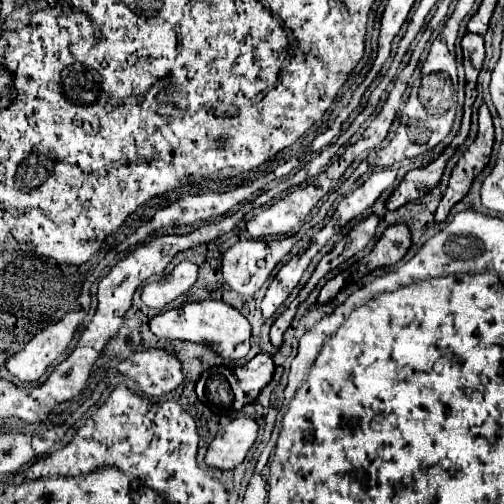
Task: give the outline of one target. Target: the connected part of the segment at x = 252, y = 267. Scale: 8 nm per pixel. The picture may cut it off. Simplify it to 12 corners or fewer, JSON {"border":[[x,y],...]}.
{"border":[[240,241],[222,255],[222,277],[254,295],[297,242]]}

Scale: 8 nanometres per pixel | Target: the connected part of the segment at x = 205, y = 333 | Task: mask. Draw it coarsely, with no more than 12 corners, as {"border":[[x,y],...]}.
{"border":[[224,301],[184,303],[150,319],[162,339],[250,351],[248,319]]}

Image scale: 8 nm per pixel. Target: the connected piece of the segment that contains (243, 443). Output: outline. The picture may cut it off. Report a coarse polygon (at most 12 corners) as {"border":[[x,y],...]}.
{"border":[[240,415],[222,427],[206,453],[212,469],[240,465],[258,423]]}

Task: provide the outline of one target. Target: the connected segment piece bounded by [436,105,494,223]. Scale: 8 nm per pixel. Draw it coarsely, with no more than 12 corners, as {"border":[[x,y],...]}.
{"border":[[486,105],[478,111],[478,137],[452,169],[436,211],[442,223],[488,165],[494,125]]}

